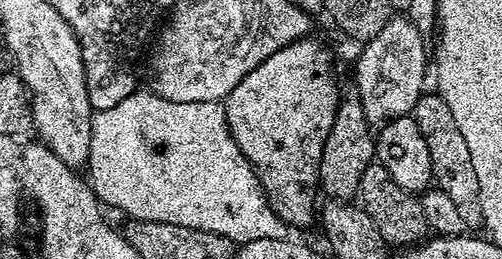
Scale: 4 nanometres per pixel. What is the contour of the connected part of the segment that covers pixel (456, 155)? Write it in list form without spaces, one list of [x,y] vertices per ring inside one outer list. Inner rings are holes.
[[[425,93],[416,102],[414,117],[418,121],[418,129],[422,129],[422,137],[426,137],[426,145],[430,149],[432,162],[432,178],[439,190],[449,194],[464,212],[464,221],[469,228],[480,227],[484,214],[480,208],[480,190],[478,189],[478,173],[474,173],[474,161],[470,161],[470,149],[466,145],[466,137],[462,137],[462,129],[458,129],[458,121],[454,121],[454,113],[450,113],[450,105],[439,93]]]

